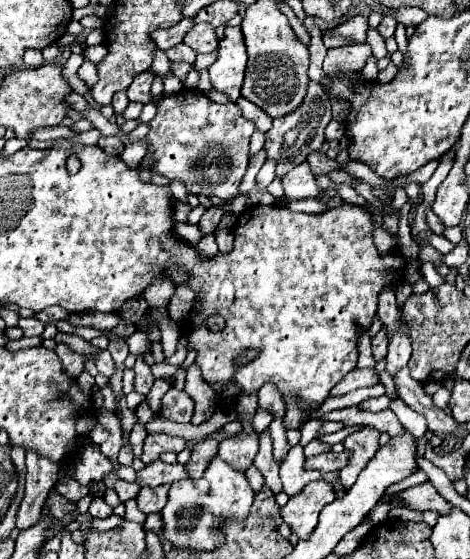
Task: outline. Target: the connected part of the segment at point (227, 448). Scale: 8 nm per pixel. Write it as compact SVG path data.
M241 432L237 436L231 436L231 438L223 438L219 442L219 456L231 464L235 470L239 472L245 472L251 464L253 464L253 458L259 450L259 436L255 432L247 434L247 432Z

